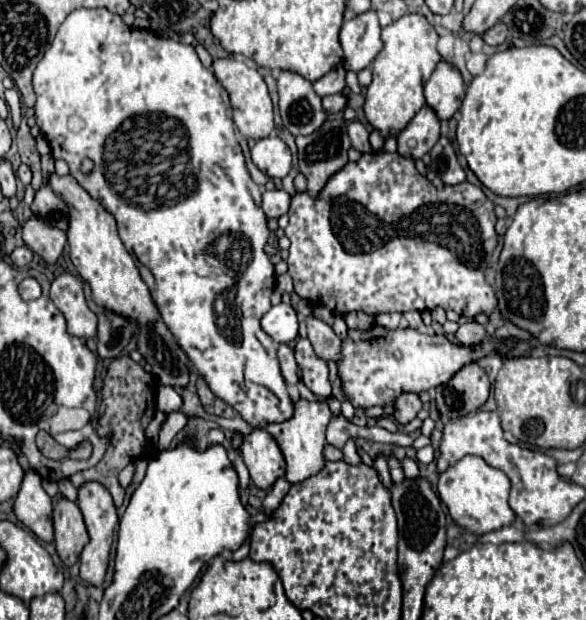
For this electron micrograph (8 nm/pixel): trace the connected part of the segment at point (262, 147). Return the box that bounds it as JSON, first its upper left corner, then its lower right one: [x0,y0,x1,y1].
[250,135,292,179]

